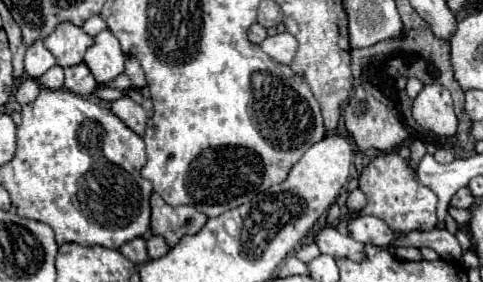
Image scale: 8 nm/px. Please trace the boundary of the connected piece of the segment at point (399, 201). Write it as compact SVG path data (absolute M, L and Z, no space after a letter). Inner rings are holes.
M412 141L410 143L410 157L404 159L400 153L382 153L378 155L374 161L370 161L370 165L362 171L360 175L360 189L364 191L368 203L360 213L348 213L340 225L336 227L340 233L348 233L346 231L346 223L354 217L354 215L376 215L380 219L384 219L392 229L396 231L428 231L434 229L438 225L438 215L436 215L436 195L432 189L424 187L418 179L416 179L416 163L420 163L420 159L426 155L426 145L422 141Z

